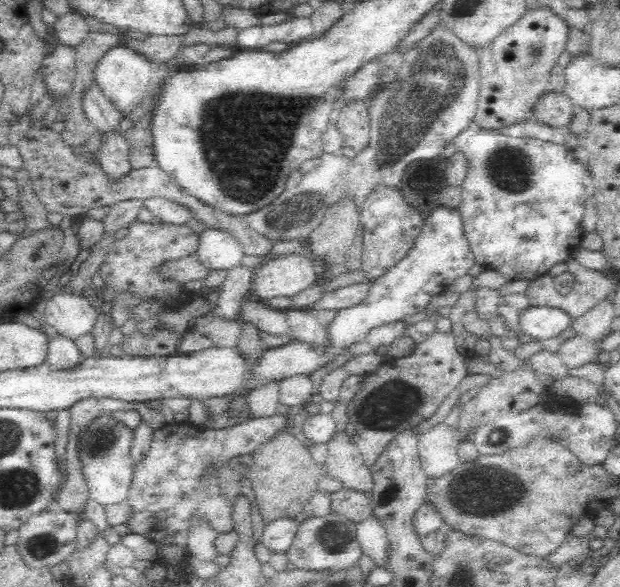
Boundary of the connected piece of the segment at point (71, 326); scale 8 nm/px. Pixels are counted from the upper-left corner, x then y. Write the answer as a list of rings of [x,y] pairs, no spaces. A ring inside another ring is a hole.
[[[59,291],[46,303],[46,321],[63,337],[77,339],[92,332],[96,322],[96,309],[83,295]]]

